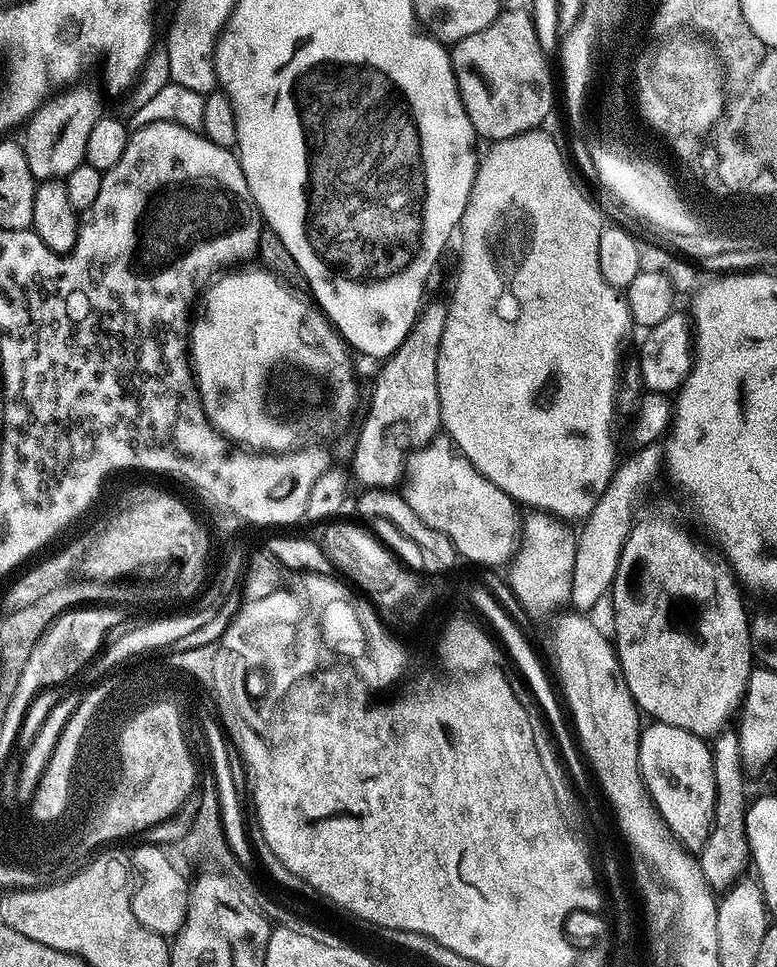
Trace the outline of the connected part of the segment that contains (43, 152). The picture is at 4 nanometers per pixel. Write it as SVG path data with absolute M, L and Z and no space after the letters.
M72 88L61 96L55 96L45 100L39 110L28 117L23 129L22 147L26 162L30 166L30 174L38 182L68 176L78 165L85 163L90 130L94 130L94 122L102 115L99 98L88 88Z

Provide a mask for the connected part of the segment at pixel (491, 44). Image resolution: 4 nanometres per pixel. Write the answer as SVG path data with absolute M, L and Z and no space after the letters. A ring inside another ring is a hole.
M508 10L501 11L499 16L494 18L494 22L490 22L490 26L486 26L486 30L478 30L478 34L470 34L470 38L462 38L455 41L451 45L450 55L452 57L452 69L454 70L454 78L456 85L460 91L462 98L462 106L466 110L466 114L472 123L472 129L476 131L477 137L488 139L488 142L495 142L498 140L505 140L506 138L514 138L523 132L531 132L539 129L540 124L552 112L552 74L554 78L554 68L548 65L550 60L549 53L544 52L542 46L538 42L538 34L535 33L534 22L531 15L527 11L524 12L508 12Z

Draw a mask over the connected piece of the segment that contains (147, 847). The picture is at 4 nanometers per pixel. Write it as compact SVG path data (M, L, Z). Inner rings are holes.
M144 844L132 852L131 867L134 876L140 881L135 881L132 888L132 909L134 918L146 926L146 930L154 930L159 936L165 938L175 937L184 925L184 919L188 913L189 881L184 881L184 876L172 865L172 860L160 848L152 844Z

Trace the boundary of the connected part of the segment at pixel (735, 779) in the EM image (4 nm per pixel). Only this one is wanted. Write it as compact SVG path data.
M725 730L715 737L712 744L713 770L715 772L715 810L713 826L708 840L698 852L698 863L706 882L717 893L723 894L745 875L750 868L750 853L746 836L746 814L749 799L746 798L746 773L743 769L740 754L739 733Z

